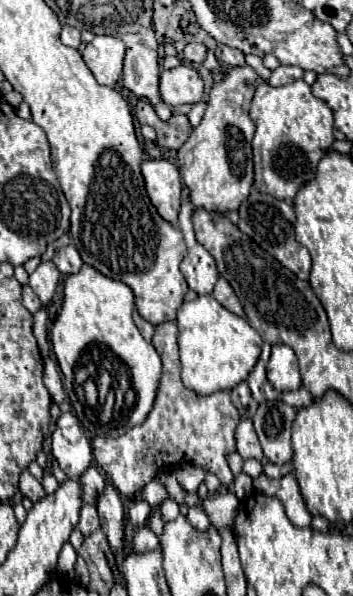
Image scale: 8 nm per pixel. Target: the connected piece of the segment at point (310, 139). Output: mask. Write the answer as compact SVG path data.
M295 80L281 88L261 84L253 96L249 116L257 124L253 136L253 186L279 200L293 200L301 184L313 178L317 162L333 144L331 108L321 98L313 96L311 86L305 80Z

